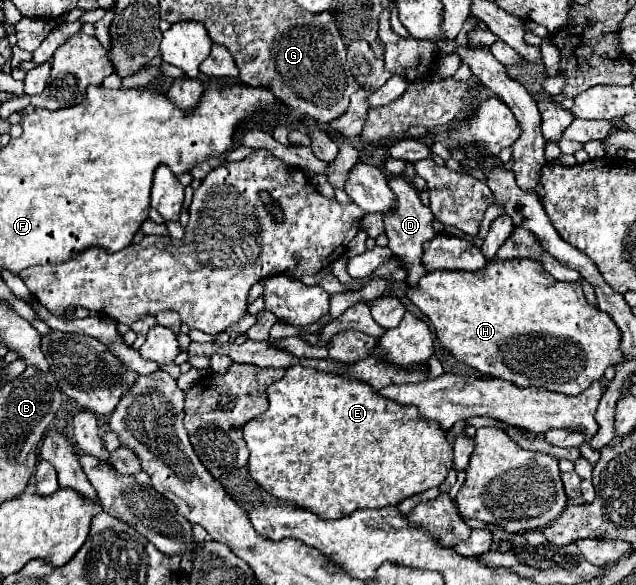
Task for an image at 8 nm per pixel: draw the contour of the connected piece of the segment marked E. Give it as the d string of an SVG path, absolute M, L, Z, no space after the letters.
M292 365L280 381L268 387L268 401L268 411L244 425L244 439L250 449L250 475L276 499L310 509L320 517L340 519L356 509L398 505L410 495L438 487L454 467L452 445L440 425L424 421L414 405L400 405L382 397L364 381Z

